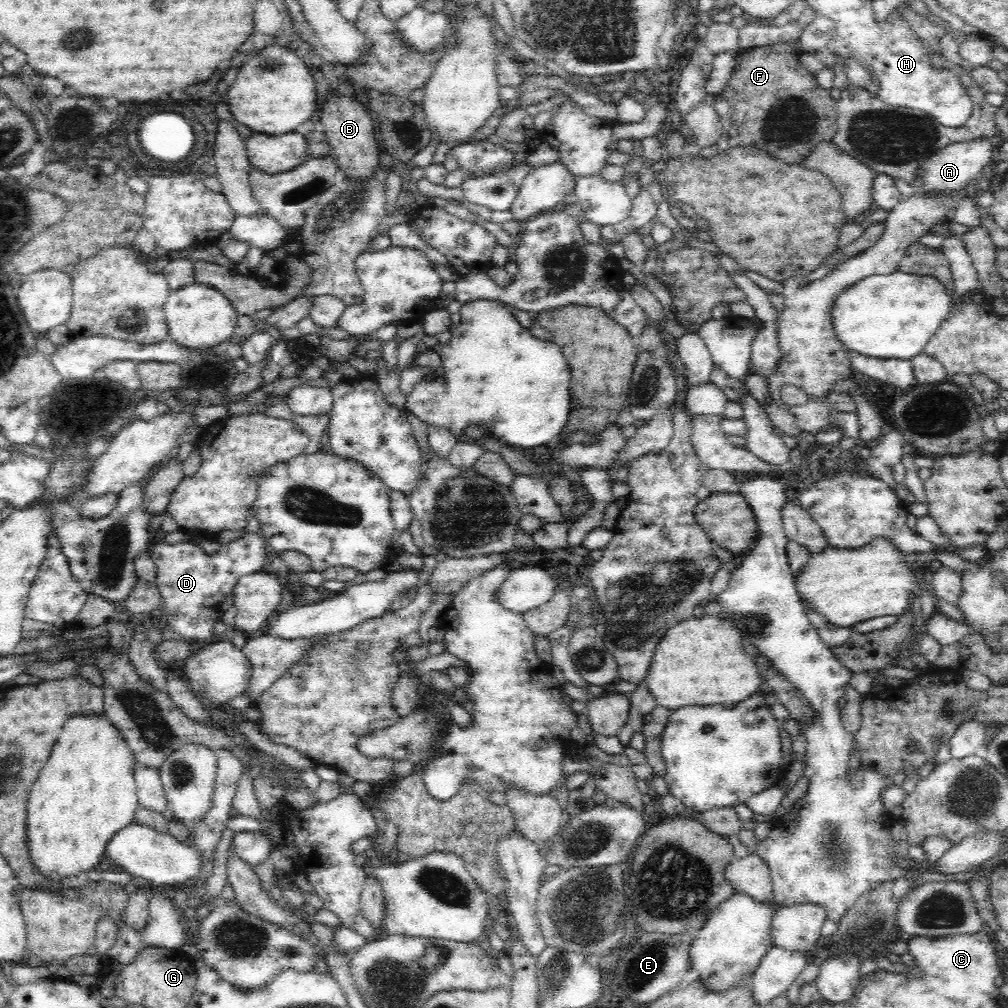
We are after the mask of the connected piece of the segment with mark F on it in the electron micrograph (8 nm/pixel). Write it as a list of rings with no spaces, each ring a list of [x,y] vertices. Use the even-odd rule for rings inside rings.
[[[786,42],[740,49],[734,72],[722,90],[722,97],[730,107],[728,119],[739,132],[736,145],[762,150],[772,159],[789,165],[800,165],[820,143],[831,141],[838,130],[836,102],[828,89],[822,91],[815,74],[799,66],[800,51],[798,46],[790,47]]]

